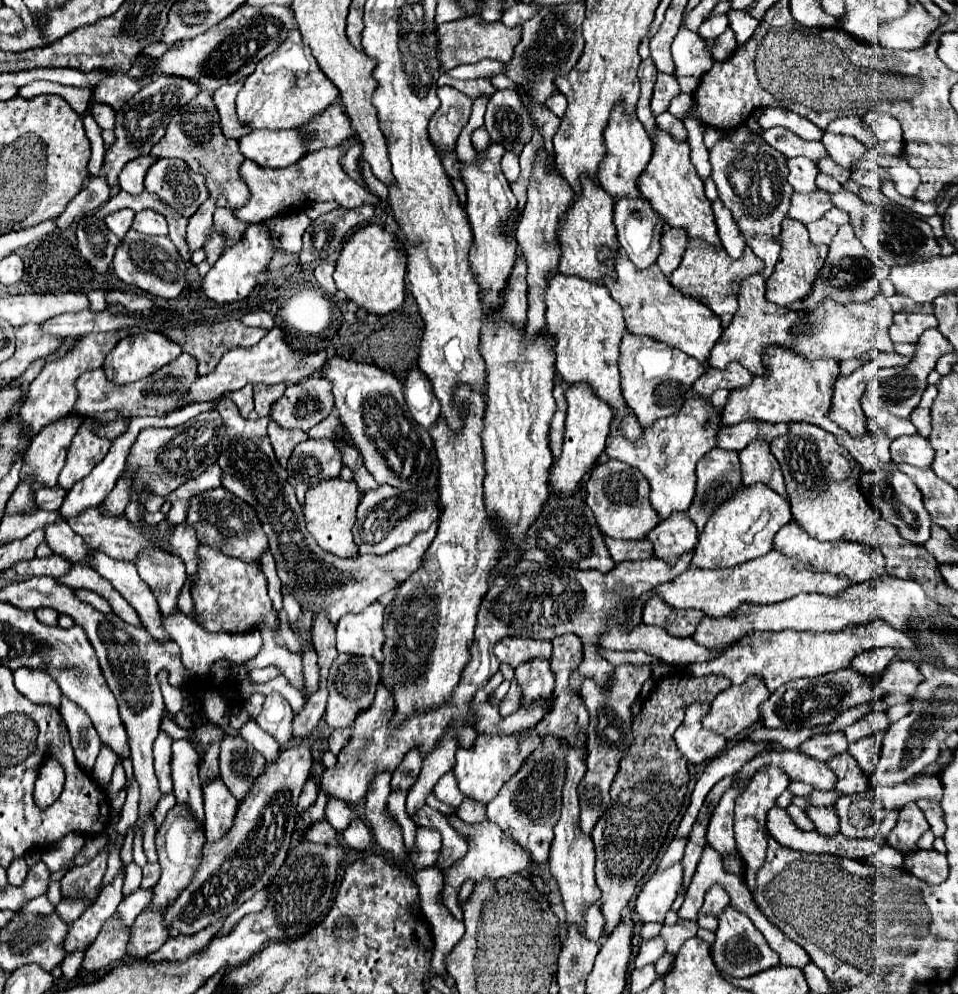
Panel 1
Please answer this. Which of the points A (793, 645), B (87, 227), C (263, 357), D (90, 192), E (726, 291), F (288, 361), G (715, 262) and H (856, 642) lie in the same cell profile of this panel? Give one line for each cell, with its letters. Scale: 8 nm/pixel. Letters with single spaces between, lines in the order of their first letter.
A H
B
C F
D
E G

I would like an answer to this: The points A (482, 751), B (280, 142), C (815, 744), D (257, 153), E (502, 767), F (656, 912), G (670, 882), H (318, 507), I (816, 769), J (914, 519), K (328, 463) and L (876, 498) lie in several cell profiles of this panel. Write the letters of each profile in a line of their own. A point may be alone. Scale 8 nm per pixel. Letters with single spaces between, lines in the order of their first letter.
A E
B D
C
F G
H
I
J L
K

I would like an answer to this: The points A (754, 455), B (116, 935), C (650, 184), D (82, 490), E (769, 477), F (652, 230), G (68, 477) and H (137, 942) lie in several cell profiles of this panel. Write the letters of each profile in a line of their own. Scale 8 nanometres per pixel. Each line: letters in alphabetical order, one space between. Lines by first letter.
A E
B
C
D
F
G
H

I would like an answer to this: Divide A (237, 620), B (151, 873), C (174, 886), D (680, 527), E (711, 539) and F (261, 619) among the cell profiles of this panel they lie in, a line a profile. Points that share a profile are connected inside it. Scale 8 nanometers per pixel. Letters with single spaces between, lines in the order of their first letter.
A F
B
C
D
E

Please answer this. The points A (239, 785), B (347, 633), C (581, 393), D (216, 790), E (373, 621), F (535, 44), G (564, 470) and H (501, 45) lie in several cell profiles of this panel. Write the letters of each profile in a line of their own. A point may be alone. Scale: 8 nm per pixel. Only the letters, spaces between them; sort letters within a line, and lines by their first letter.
A
B E
C G
D
F
H

